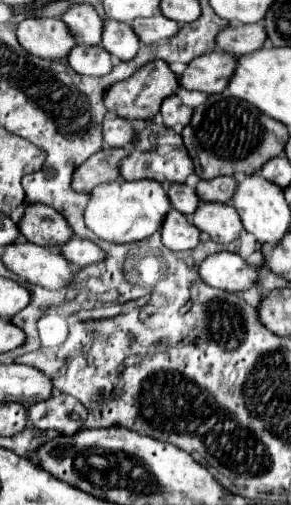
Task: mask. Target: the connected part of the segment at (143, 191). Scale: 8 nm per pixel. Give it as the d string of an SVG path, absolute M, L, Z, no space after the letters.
M137 180L137 182L109 182L105 186L97 186L93 194L89 194L89 204L85 208L85 226L107 242L117 244L133 244L139 242L161 228L165 214L171 204L163 190L163 186L155 180Z

